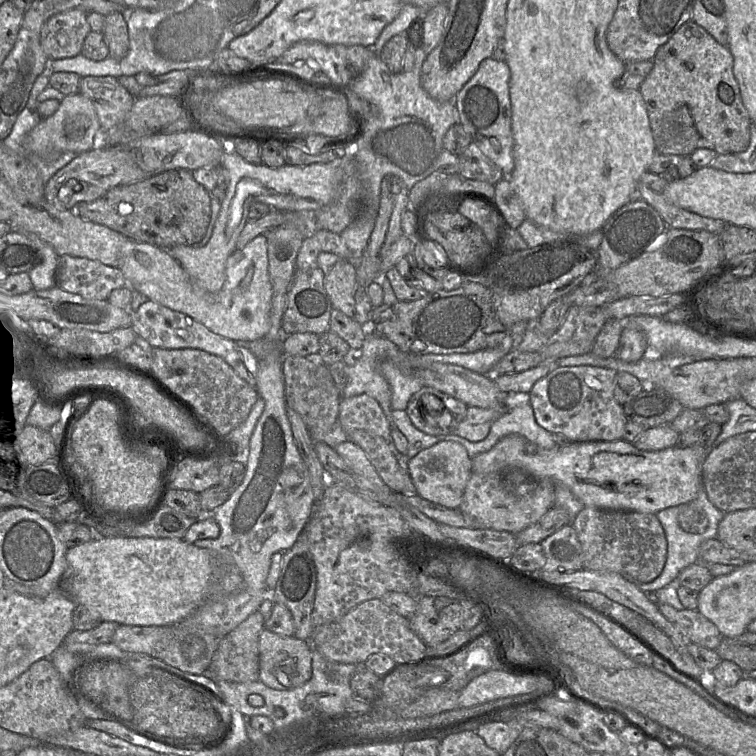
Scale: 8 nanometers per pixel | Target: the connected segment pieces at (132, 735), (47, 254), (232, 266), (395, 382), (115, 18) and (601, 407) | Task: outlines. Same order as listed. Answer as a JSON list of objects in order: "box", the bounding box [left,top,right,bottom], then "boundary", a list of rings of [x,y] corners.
[{"box":[86,718,177,754],"boundary":[[[103,718],[88,720],[86,726],[125,740],[133,745],[149,748],[158,753],[172,754],[172,750],[177,748],[176,746],[148,739],[147,736],[140,734],[124,723],[120,723],[117,719],[116,721]]]},{"box":[27,233,60,290],"boundary":[[[27,233],[37,250],[41,252],[41,262],[29,271],[35,290],[46,290],[57,286],[57,272],[60,256],[55,249],[35,233]]]},{"box":[119,234,272,341],"boundary":[[[266,234],[254,237],[245,247],[235,249],[226,262],[226,279],[220,291],[212,293],[197,287],[182,266],[173,259],[166,249],[134,242],[131,252],[122,259],[119,267],[126,284],[132,289],[173,311],[189,316],[194,321],[204,325],[213,333],[234,341],[255,341],[267,337],[271,323],[270,310],[272,299],[272,285],[269,276],[268,245]]]},{"box":[379,361,423,410],"boundary":[[[382,361],[379,368],[391,388],[392,409],[405,410],[411,396],[423,387],[422,383],[417,378],[405,374],[392,361]]]},{"box":[103,10,129,59],"boundary":[[[128,10],[114,12],[106,16],[103,34],[108,45],[109,55],[113,59],[123,59],[129,51],[129,35],[127,26]]]},{"box":[529,365,626,442],"boundary":[[[592,365],[558,367],[538,380],[529,392],[530,403],[537,423],[552,434],[561,434],[570,442],[615,441],[621,439],[626,416],[614,397],[617,372]]]}]

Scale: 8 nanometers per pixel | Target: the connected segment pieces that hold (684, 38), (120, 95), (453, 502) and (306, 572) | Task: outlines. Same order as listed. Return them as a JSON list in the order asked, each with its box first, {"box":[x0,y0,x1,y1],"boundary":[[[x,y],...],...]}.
[{"box":[639,20,751,156],"boundary":[[[689,20],[658,48],[652,61],[653,68],[639,90],[647,109],[657,153],[690,156],[697,149],[707,148],[723,155],[747,149],[751,119],[742,102],[733,73],[733,55],[727,46],[719,44],[703,27]]]},{"box":[79,76,135,130],"boundary":[[[113,76],[82,77],[79,93],[92,101],[105,130],[121,124],[135,102],[135,97]]]},{"box":[408,441,472,508],"boundary":[[[443,441],[409,459],[408,471],[419,496],[446,508],[458,508],[472,474],[471,458],[460,444]]]},{"box":[270,541,317,641],"boundary":[[[296,541],[288,550],[284,551],[281,573],[270,597],[274,603],[284,605],[292,614],[294,622],[294,637],[310,641],[313,634],[312,612],[314,608],[317,572],[309,549],[304,543]]]}]

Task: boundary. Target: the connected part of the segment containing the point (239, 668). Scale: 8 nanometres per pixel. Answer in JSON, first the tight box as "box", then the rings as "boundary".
{"box":[207,611,265,680],"boundary":[[[256,611],[221,639],[207,670],[215,680],[259,680],[259,636],[265,620]]]}

